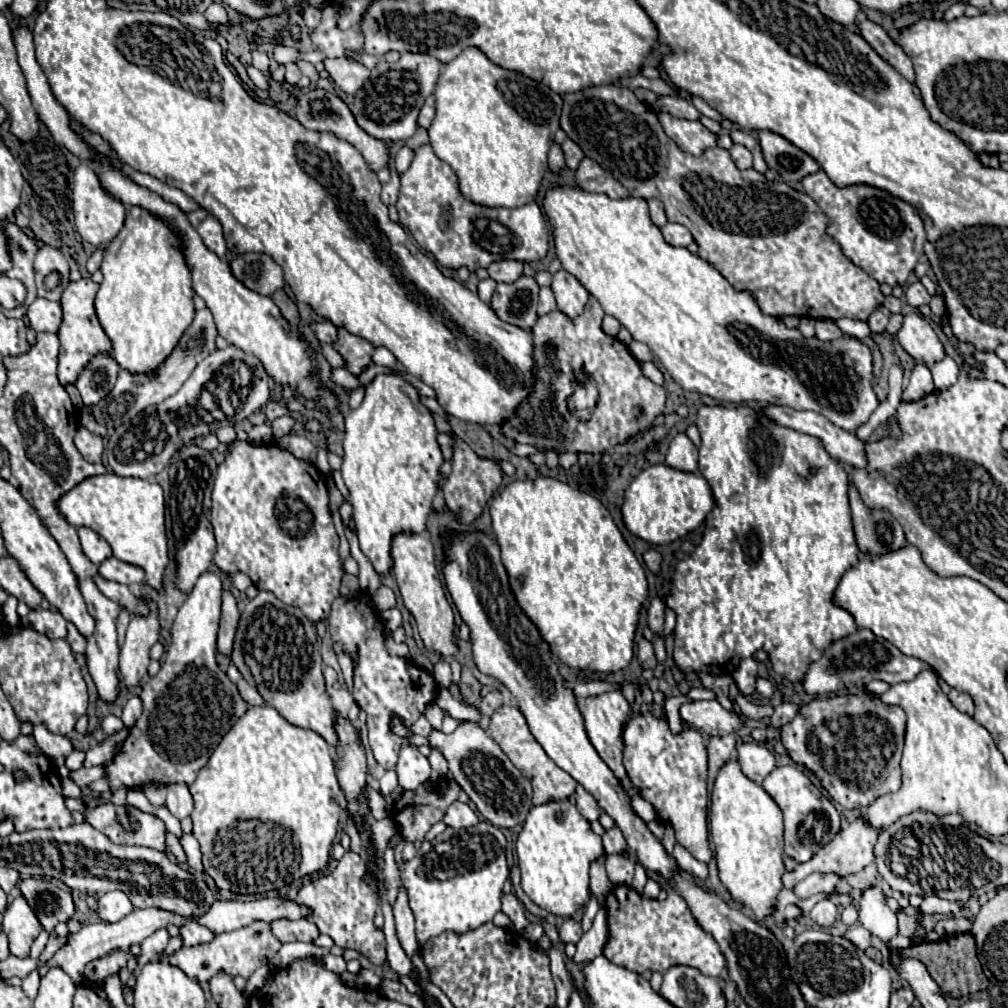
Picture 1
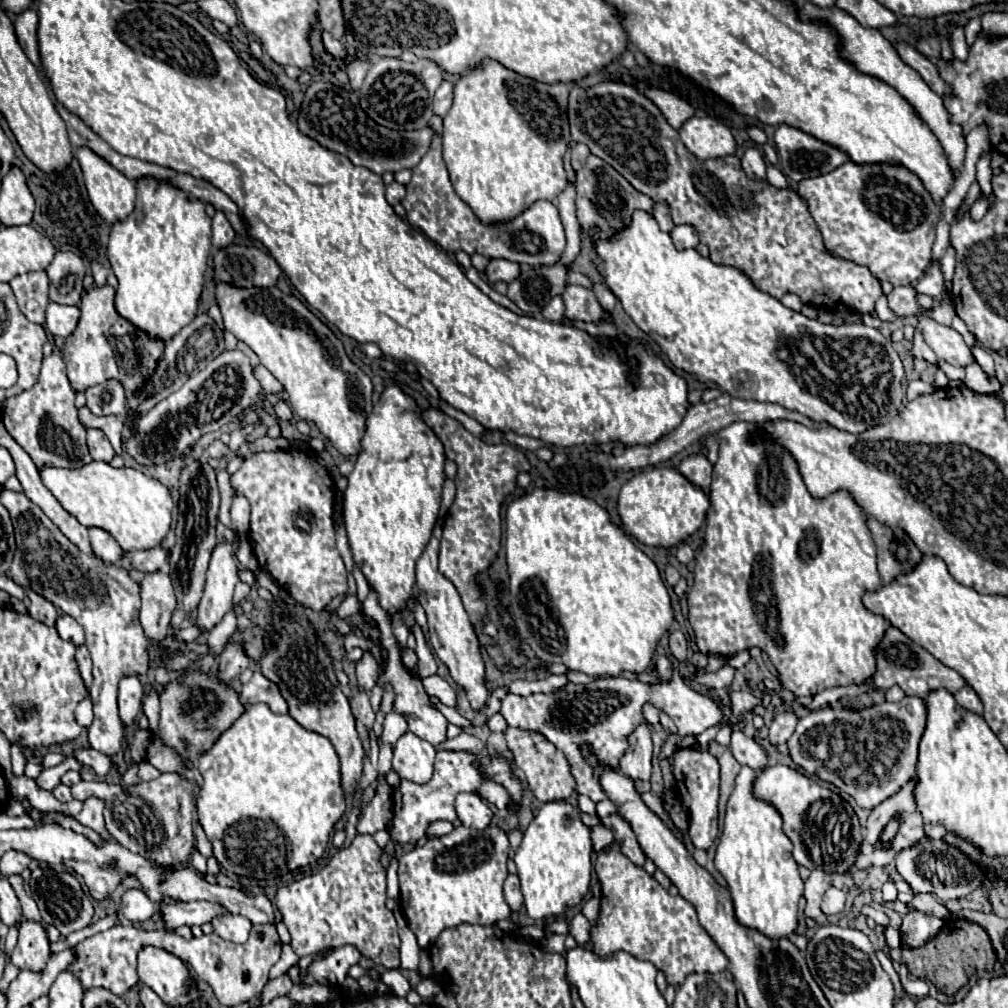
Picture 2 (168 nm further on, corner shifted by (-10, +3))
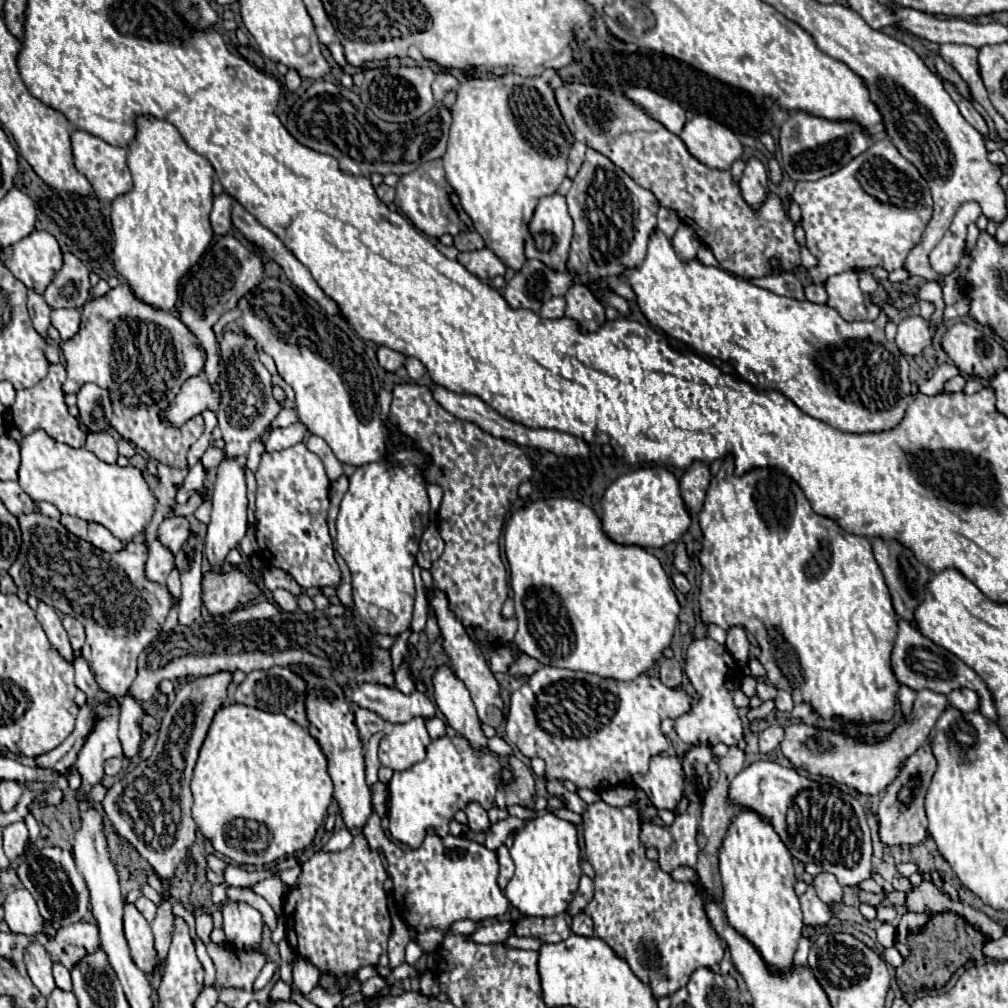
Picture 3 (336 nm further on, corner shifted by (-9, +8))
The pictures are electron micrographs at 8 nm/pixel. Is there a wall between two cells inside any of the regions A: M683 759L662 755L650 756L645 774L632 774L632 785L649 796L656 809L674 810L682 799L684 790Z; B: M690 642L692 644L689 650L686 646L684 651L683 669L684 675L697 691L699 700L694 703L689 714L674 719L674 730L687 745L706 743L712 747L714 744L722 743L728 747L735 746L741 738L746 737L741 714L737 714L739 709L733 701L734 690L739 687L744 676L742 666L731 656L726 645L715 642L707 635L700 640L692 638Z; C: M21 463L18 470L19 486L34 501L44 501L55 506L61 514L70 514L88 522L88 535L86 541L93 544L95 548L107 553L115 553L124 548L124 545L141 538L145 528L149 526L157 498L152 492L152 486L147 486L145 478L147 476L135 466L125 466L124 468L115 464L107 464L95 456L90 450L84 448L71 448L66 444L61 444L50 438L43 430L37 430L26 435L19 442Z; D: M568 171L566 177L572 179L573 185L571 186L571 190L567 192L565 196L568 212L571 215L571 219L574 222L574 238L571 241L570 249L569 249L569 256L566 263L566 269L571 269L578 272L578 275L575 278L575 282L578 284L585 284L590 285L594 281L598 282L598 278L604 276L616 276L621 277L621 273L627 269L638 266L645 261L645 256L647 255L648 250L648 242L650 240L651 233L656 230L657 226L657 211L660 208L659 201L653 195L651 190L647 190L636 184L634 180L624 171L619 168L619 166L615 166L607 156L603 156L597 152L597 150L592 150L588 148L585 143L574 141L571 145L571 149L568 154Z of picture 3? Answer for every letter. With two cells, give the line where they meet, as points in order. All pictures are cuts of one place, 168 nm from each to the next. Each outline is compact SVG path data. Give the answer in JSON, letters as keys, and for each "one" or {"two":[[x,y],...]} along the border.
{"A":"one","B":"one","C":{"two":[[88,523],[95,521],[104,525],[123,545]]},"D":{"two":[[588,148],[585,151],[585,157],[578,172],[572,179]]}}

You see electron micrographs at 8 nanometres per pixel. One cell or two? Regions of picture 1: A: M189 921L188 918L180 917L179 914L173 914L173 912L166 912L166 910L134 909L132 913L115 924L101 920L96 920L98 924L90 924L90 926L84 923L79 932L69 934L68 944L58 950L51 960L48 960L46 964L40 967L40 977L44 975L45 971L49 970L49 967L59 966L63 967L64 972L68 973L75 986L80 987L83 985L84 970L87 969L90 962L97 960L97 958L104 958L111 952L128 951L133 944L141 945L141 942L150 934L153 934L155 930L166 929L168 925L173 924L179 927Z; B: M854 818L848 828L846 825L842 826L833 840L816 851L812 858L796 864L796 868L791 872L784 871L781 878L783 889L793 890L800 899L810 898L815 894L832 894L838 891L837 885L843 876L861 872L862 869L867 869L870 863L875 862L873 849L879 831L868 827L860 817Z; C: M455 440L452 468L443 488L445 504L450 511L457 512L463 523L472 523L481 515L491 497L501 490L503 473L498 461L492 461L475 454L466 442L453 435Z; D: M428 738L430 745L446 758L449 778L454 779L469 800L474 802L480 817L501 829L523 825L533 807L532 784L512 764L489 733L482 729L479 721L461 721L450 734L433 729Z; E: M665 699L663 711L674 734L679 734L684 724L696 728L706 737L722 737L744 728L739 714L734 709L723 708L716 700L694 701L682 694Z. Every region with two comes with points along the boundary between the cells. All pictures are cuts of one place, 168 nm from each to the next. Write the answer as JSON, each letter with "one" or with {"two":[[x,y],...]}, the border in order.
{"A":"one","B":{"two":[[841,877],[833,871],[814,871],[806,875],[793,890]]},"C":"one","D":"one","E":{"two":[[694,701],[684,702],[678,710],[683,724]]}}

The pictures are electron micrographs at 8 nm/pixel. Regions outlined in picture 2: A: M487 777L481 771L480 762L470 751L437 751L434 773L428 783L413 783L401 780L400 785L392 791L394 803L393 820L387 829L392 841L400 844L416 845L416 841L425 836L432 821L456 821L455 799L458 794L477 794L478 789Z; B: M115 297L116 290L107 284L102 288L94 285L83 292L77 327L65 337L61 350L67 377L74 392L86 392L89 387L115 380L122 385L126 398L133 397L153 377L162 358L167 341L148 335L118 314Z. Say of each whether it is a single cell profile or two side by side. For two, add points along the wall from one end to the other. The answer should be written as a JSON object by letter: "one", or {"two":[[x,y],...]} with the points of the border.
{"A":"one","B":"one"}

